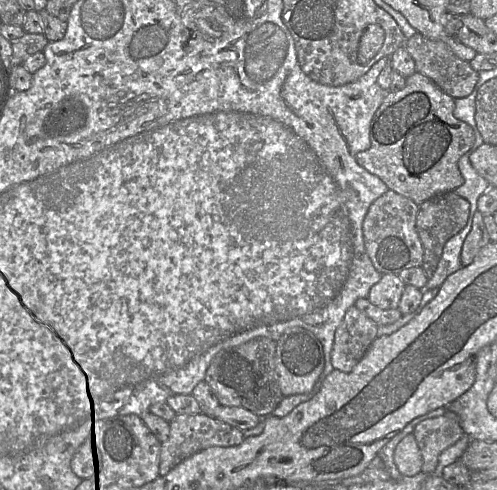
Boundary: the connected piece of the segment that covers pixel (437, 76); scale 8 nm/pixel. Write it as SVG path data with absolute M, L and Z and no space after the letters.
M416 32L405 42L405 48L415 63L416 72L432 80L443 92L453 97L464 98L470 95L478 81L479 73L470 63L458 58L442 41L429 39Z

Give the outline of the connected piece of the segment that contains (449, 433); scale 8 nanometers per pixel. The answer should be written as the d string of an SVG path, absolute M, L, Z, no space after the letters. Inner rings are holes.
M445 415L420 422L413 433L422 455L421 472L427 474L432 474L435 471L440 454L456 444L464 435L460 421Z

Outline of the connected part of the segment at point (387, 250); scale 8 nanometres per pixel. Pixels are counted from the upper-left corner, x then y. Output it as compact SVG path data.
M390 189L369 207L363 221L365 248L382 274L399 274L407 268L422 266L424 250L416 229L418 210L419 205Z

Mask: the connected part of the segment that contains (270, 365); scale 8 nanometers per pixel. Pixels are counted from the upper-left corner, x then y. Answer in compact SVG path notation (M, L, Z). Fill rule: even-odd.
M258 337L223 349L215 356L204 381L222 406L243 407L260 417L273 413L284 397L275 372L276 345L274 340Z

